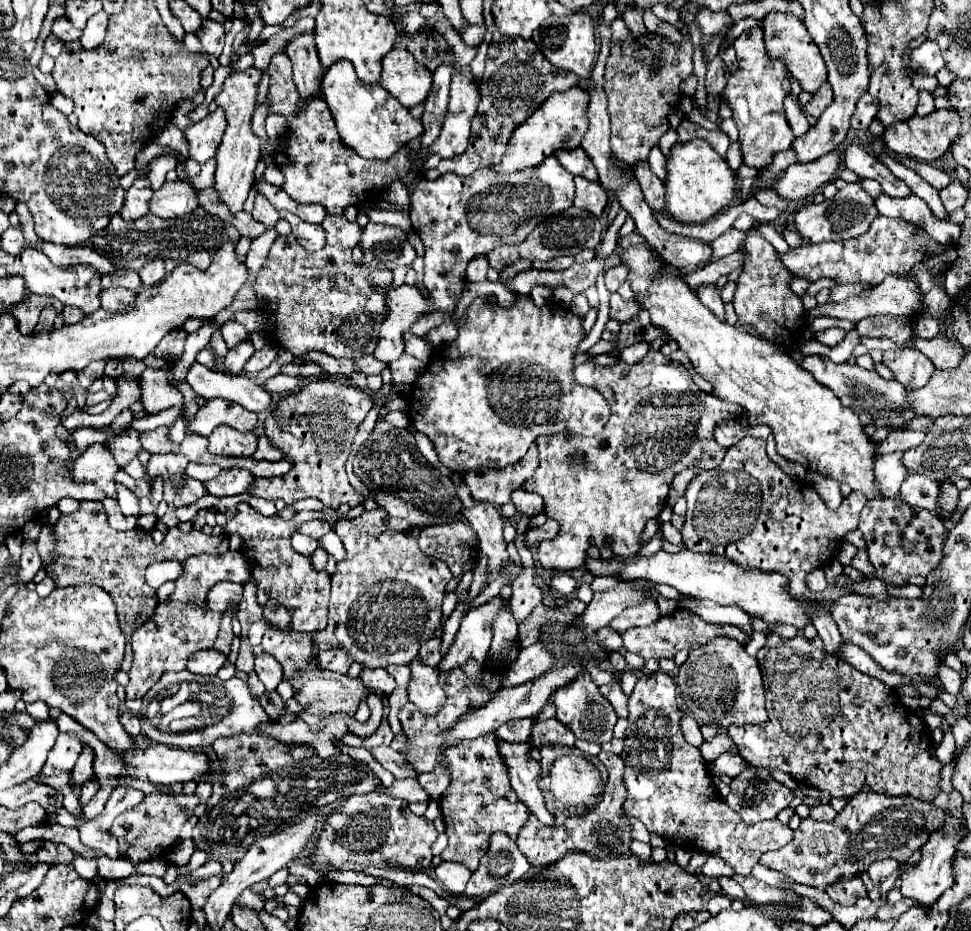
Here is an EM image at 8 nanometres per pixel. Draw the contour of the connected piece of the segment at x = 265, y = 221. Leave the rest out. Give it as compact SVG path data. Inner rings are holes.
M256 195L252 215L254 215L266 229L272 229L272 227L276 225L276 221L280 219L278 211L276 211L272 205L268 205L268 199L264 199L262 195Z

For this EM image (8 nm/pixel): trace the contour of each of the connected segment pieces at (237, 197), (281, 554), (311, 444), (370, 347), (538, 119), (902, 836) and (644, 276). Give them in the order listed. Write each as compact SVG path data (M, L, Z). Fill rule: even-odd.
M254 67L242 71L242 73L232 73L224 85L222 91L216 95L216 103L220 107L224 107L224 111L230 113L230 131L224 133L222 143L216 151L216 181L214 181L214 189L218 191L220 201L230 209L232 215L236 215L238 211L242 211L244 201L252 189L252 175L254 175L254 167L260 159L260 141L258 137L252 133L250 129L250 119L252 119L252 111L254 111L254 99L256 99L256 85L260 83L262 73L256 71Z
M240 503L236 513L226 521L224 531L230 535L236 533L242 539L242 545L248 545L246 559L250 565L250 575L256 579L256 599L260 605L266 605L270 599L284 605L292 621L286 625L286 631L322 631L326 627L326 611L330 597L330 581L326 571L314 571L310 559L292 549L290 537L294 525L312 519L323 519L323 511L303 510L288 521L278 515L266 517L252 509L248 503Z
M310 381L298 393L292 393L278 403L274 403L268 413L266 437L286 453L286 459L294 465L284 477L256 479L250 495L264 497L270 501L284 499L292 505L298 499L314 497L324 503L326 509L338 509L342 503L358 505L362 495L356 493L346 477L346 459L350 453L352 439L366 413L372 409L372 399L368 393L354 389L342 381Z
M327 215L322 226L328 230L328 243L322 251L306 251L294 235L280 235L272 245L266 263L252 281L256 293L256 303L248 311L256 311L264 319L264 333L276 341L276 347L288 349L294 357L302 357L308 351L322 351L332 357L356 359L362 355L372 355L376 349L374 327L384 321L388 313L386 289L392 287L392 271L388 269L368 269L356 267L352 261L352 249L360 239L360 225L350 223L343 215Z
M570 87L568 91L550 95L532 117L528 117L520 127L514 129L512 139L508 143L508 153L500 161L500 165L492 167L496 173L514 173L526 167L538 167L548 155L560 149L576 149L584 133L588 131L588 91L578 87Z
M862 791L862 793L856 793L854 797L850 797L846 807L832 821L814 821L812 817L802 819L800 827L794 831L792 843L788 843L788 847L782 847L780 851L768 851L762 855L759 862L788 875L796 883L806 883L812 887L826 889L828 883L834 883L840 877L852 877L852 875L862 873L876 859L892 857L898 861L908 861L916 851L920 851L924 847L924 843L928 843L930 835L942 823L944 823L944 811L940 807L936 807L934 803L920 803L920 799L912 799L912 795L910 797L908 795L894 797L894 795L880 795L874 791L870 791L870 793ZM870 823L884 823L882 833L872 837L870 835Z
M636 245L624 249L622 259L624 265L630 267L628 281L632 289L638 293L636 297L638 303L644 309L648 309L652 323L666 329L666 333L678 343L680 351L688 355L696 373L714 385L712 395L728 403L740 405L744 415L748 415L748 423L768 425L776 437L778 453L784 459L810 467L812 471L820 471L822 475L836 479L840 483L848 483L854 491L862 491L868 499L880 497L878 491L874 489L874 471L872 471L872 465L876 461L876 445L870 441L868 435L864 435L858 415L848 407L844 407L840 399L832 391L828 391L828 387L824 387L808 371L798 367L796 361L780 345L752 337L746 331L742 331L738 325L728 325L720 321L716 315L712 315L712 311L708 311L700 303L700 299L696 299L696 293L686 287L680 275L656 277L662 263L656 257L652 257L646 247Z

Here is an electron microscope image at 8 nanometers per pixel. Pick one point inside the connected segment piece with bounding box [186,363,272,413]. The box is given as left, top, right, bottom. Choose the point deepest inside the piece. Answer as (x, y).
(238, 388)

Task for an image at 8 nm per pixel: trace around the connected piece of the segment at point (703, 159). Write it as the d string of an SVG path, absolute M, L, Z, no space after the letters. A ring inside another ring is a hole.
M692 139L692 141L678 141L668 157L668 173L666 173L666 211L672 215L672 219L680 221L680 223L704 223L710 217L722 213L728 203L732 201L732 197L736 195L736 179L732 169L728 167L728 163L710 147L710 143L702 141L702 139Z

